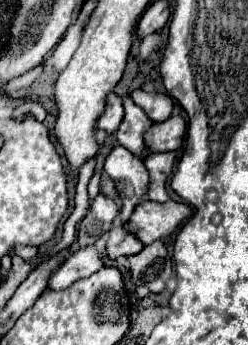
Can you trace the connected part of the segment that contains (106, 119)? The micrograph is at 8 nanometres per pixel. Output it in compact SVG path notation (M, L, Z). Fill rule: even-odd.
M112 92L112 94L108 94L108 98L106 98L106 110L104 110L104 114L100 116L100 120L98 120L98 128L104 130L106 134L116 134L116 130L118 130L118 126L120 126L120 122L122 122L122 116L124 116L122 98Z

